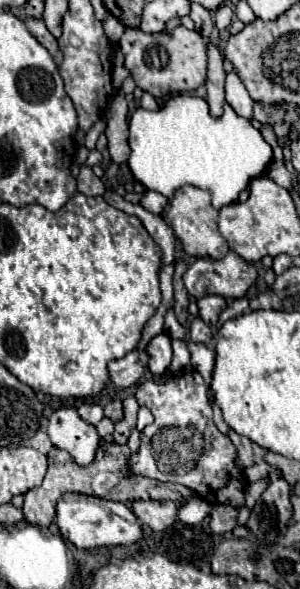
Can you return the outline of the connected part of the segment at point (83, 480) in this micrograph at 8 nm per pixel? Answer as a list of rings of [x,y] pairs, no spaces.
[[[104,443],[98,449],[96,459],[88,467],[80,467],[78,463],[72,461],[72,457],[66,451],[52,449],[48,453],[48,473],[44,477],[44,483],[40,487],[36,487],[36,489],[30,489],[24,495],[22,511],[24,511],[26,521],[30,525],[38,525],[38,527],[52,525],[52,521],[56,517],[56,503],[66,491],[94,495],[94,497],[120,501],[120,503],[130,503],[130,501],[138,501],[138,499],[160,499],[160,501],[186,499],[186,501],[190,501],[194,497],[194,491],[190,491],[184,485],[162,483],[162,481],[156,481],[156,479],[146,479],[142,475],[128,475],[128,459],[130,459],[130,455],[132,455],[132,451],[128,449],[128,445]]]

